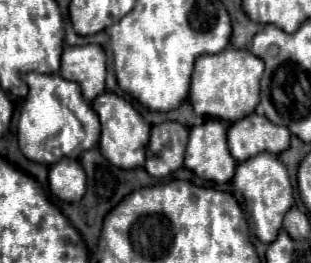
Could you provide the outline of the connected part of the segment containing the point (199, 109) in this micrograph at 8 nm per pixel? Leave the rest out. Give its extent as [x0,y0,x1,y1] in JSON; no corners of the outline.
[190,49,264,123]

